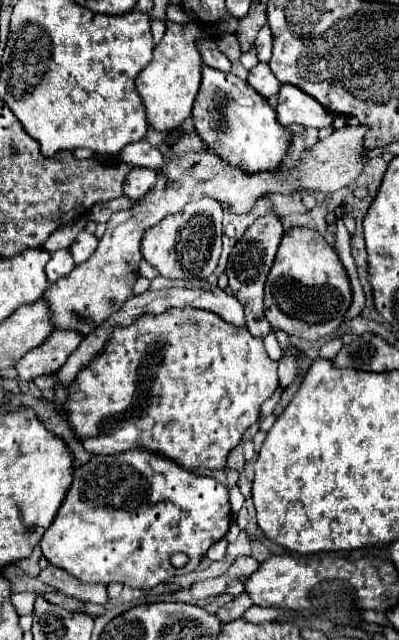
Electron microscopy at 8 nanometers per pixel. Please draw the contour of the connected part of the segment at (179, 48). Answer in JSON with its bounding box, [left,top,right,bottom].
[136,22,206,130]

